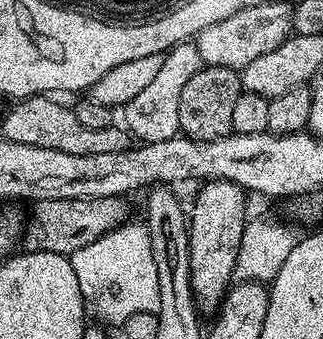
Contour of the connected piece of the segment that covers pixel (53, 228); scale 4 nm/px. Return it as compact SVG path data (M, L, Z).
M127 196L92 197L91 199L39 199L28 211L24 230L20 240L26 251L40 253L56 253L71 256L76 249L84 249L84 245L92 245L109 231L115 231L131 218Z

